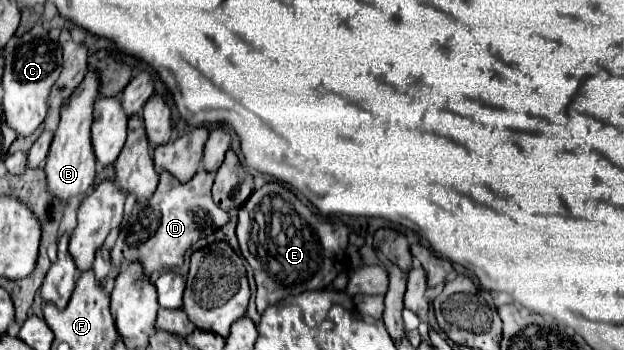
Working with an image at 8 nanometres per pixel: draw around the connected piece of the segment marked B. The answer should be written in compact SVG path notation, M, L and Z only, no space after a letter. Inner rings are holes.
M89 70L75 88L75 92L69 96L69 100L61 106L61 122L57 126L55 138L51 142L51 150L45 164L47 174L47 188L51 194L59 196L61 200L71 200L73 196L79 196L93 188L95 180L95 150L91 142L91 124L93 124L93 104L99 98L101 78L97 70Z

